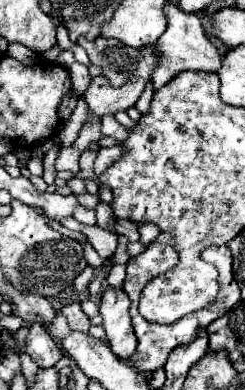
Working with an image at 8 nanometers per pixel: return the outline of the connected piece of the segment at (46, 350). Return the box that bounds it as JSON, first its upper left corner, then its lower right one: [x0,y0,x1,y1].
[26,324,62,368]

